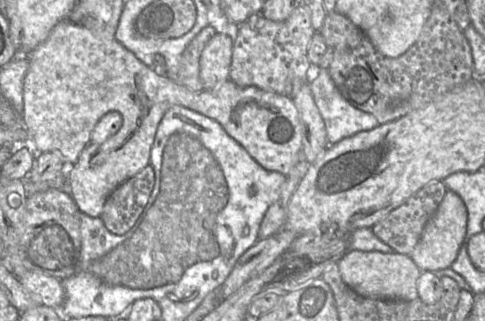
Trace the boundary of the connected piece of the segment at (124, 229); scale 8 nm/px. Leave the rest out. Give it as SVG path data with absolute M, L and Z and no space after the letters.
M148 165L115 188L106 199L100 218L113 234L126 234L148 206L155 186L155 173Z

